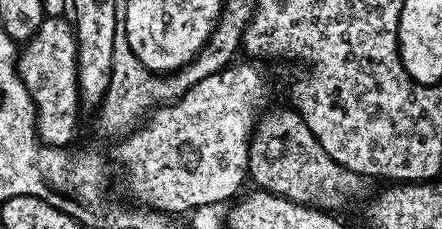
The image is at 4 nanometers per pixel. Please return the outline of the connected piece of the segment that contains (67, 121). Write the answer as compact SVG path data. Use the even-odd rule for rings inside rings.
M48 16L41 23L41 27L22 46L17 57L17 72L25 83L31 98L35 100L35 120L39 140L45 145L67 147L72 143L71 136L75 133L75 124L79 121L81 106L79 103L79 75L75 64L75 31L70 20L62 16Z

